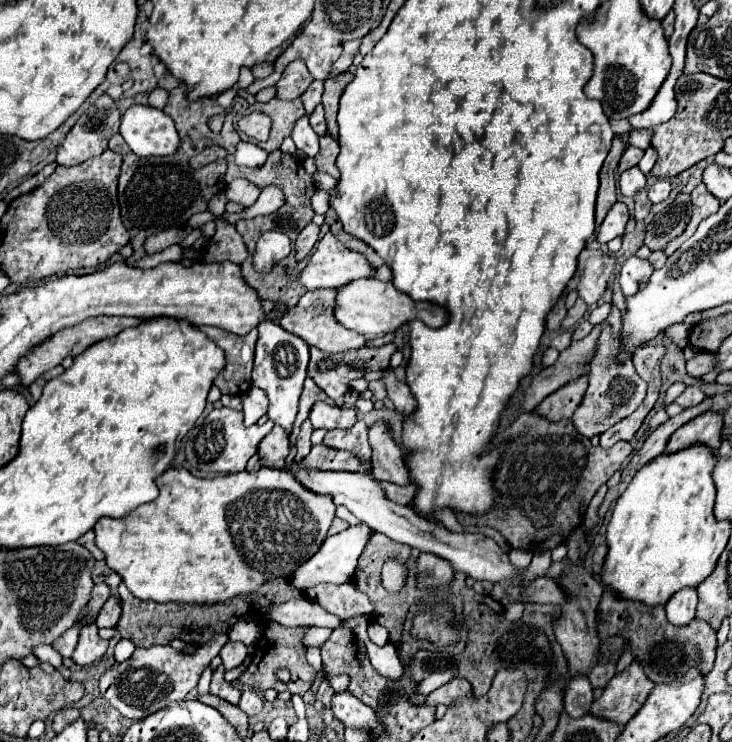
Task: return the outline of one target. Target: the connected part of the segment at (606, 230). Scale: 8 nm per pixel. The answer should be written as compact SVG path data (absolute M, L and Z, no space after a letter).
M616 202L616 204L612 206L612 210L606 214L606 218L604 218L602 226L600 226L598 242L600 242L600 244L608 244L608 242L614 240L616 236L622 236L628 218L630 218L630 216L628 216L626 204Z

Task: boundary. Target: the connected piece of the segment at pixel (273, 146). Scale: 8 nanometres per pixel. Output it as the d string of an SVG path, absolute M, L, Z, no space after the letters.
M270 100L266 104L260 104L256 102L254 106L248 108L248 112L264 112L266 116L270 116L272 120L272 130L270 130L270 138L266 142L258 142L254 138L248 138L244 134L240 134L240 138L244 142L256 142L262 150L266 152L274 152L280 148L282 140L288 138L292 134L292 128L296 124L296 120L300 120L300 116L304 116L304 106L302 106L302 100Z

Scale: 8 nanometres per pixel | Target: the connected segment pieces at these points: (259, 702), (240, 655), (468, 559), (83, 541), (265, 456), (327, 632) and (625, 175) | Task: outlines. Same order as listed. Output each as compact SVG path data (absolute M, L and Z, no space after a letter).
M246 690L246 692L242 694L242 700L240 700L238 706L240 706L248 716L256 716L256 714L262 710L264 700L262 700L262 696L260 696L258 692L254 692L254 690Z
M228 642L222 650L220 650L220 658L222 658L222 664L226 670L230 668L236 668L244 662L246 658L246 646L240 644L240 642Z
M300 468L294 472L294 478L308 488L310 492L332 496L336 506L346 506L360 522L364 522L370 530L386 534L388 538L408 544L412 548L418 548L420 552L432 552L444 560L448 560L456 570L466 572L474 580L490 580L490 582L502 582L502 580L514 580L516 568L510 564L508 554L500 550L500 546L484 536L482 532L470 534L470 532L452 532L444 528L438 522L426 520L418 516L412 508L400 506L384 496L384 488L370 478L370 474L356 474L356 472L324 472L324 470L306 470Z
M89 530L86 534L80 537L77 542L87 548L93 557L98 560L104 560L104 553L94 544L95 534L93 530Z
M274 426L272 432L268 436L264 436L264 440L260 442L258 448L258 456L262 466L268 468L286 468L286 456L290 452L290 440L288 440L288 432L284 432L284 428Z
M311 627L307 630L302 642L306 647L318 647L321 648L328 640L332 633L332 630L324 627Z
M634 166L634 168L630 168L620 174L618 184L620 184L620 192L624 196L634 196L634 194L645 188L646 176L640 172L638 166Z

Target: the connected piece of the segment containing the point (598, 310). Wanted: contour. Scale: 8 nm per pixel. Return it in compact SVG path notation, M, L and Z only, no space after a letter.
M605 303L602 306L596 307L590 313L588 318L589 322L594 326L602 323L609 315L611 311L611 304Z

